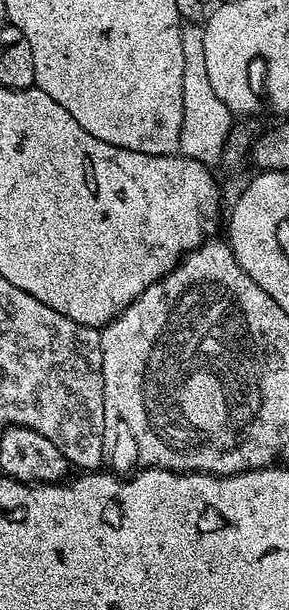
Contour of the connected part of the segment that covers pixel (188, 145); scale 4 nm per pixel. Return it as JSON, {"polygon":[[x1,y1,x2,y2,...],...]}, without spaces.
{"polygon":[[186,24,182,28,184,44,184,120,180,132,180,150,183,155,197,162,205,162,214,168,223,161,223,154,232,129,230,109,212,92,212,84,208,80,208,67,204,65,204,40,202,26]]}

